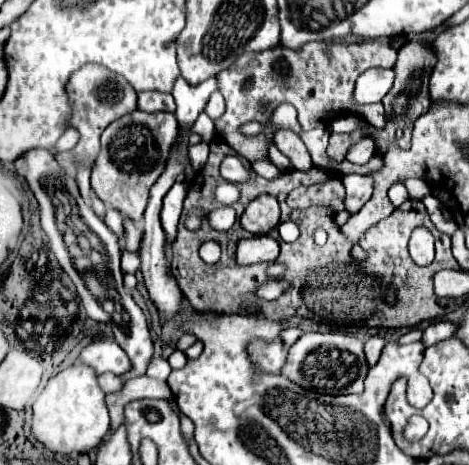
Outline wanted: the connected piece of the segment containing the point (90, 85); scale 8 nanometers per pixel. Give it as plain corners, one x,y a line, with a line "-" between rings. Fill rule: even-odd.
86,64
82,68
78,68
78,72
74,72
74,76
70,76
70,80
66,84
66,94
68,94
68,102
72,108
68,126
72,126
80,132
80,140
72,150
58,152
54,158
58,160
58,164
62,168
66,168
66,174
74,178
74,164
86,164
88,168
94,166
94,160
96,160
98,148
100,148
100,134
104,132
104,128
110,122
122,118
122,114
130,114
136,110
136,92
116,72
110,72
108,68
102,68
100,64

